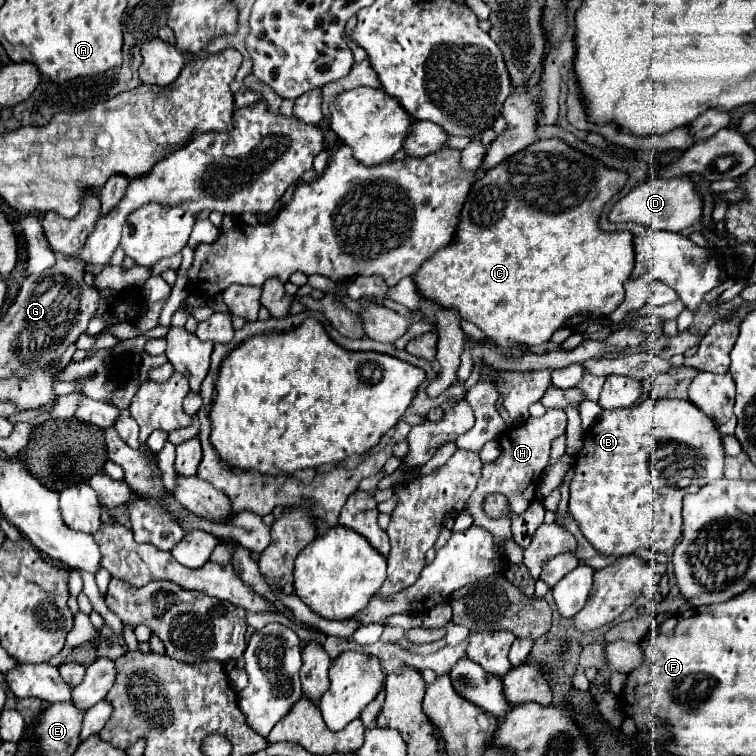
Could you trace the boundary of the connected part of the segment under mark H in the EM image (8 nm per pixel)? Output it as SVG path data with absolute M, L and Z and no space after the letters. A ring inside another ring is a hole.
M547 410L541 418L529 418L525 424L521 426L515 426L515 428L507 428L505 432L501 432L499 436L499 446L501 446L501 456L495 460L495 462L489 462L489 464L483 464L483 470L481 470L481 478L479 478L479 484L477 488L473 490L471 498L467 500L463 512L469 512L471 518L473 518L473 524L479 526L479 528L485 528L489 534L493 534L493 540L495 540L495 554L497 554L497 572L503 574L505 568L507 568L507 558L505 558L505 542L507 540L513 540L513 532L511 532L511 520L509 518L501 518L501 520L493 520L489 516L485 516L481 504L483 504L483 498L487 494L493 494L493 492L501 492L503 496L507 496L509 500L509 506L511 506L511 512L513 514L523 514L529 504L535 500L537 496L537 484L539 484L539 478L543 474L543 470L549 466L549 452L551 452L551 442L565 434L565 428L567 428L567 416L563 410Z

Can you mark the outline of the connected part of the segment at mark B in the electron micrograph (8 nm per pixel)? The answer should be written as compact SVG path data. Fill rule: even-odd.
M649 398L647 402L639 404L639 406L631 406L631 408L619 408L619 410L605 410L599 418L599 422L595 426L591 426L585 434L585 444L579 450L579 454L575 456L575 476L571 480L571 498L569 498L569 512L571 516L577 520L581 534L585 536L585 540L599 552L605 556L623 556L623 554L631 554L635 550L655 550L655 552L667 552L671 550L677 540L681 538L681 502L685 494L691 492L699 492L705 484L723 478L723 444L721 444L721 434L717 432L717 426L713 424L713 420L709 420L709 416L705 416L691 400L679 400L679 398L659 398L653 400Z

